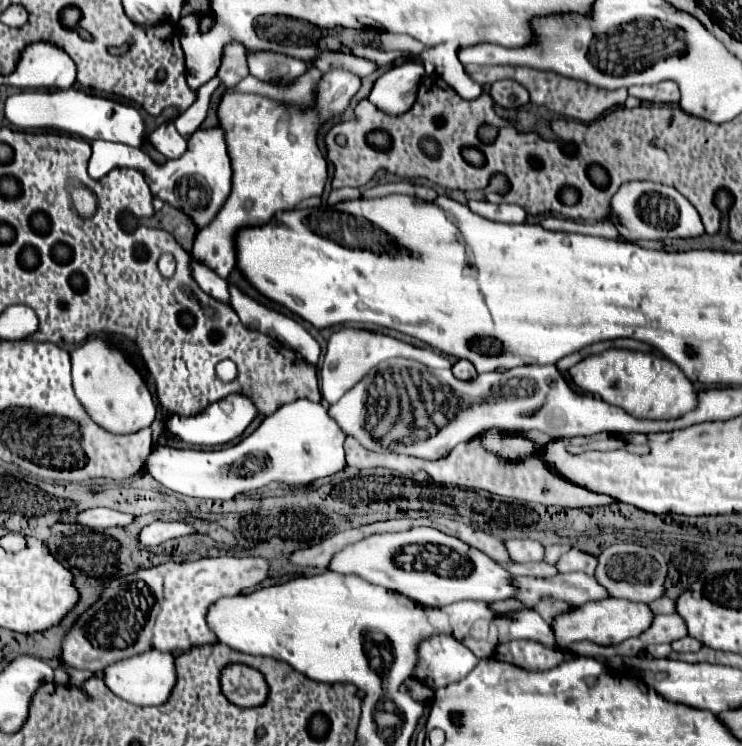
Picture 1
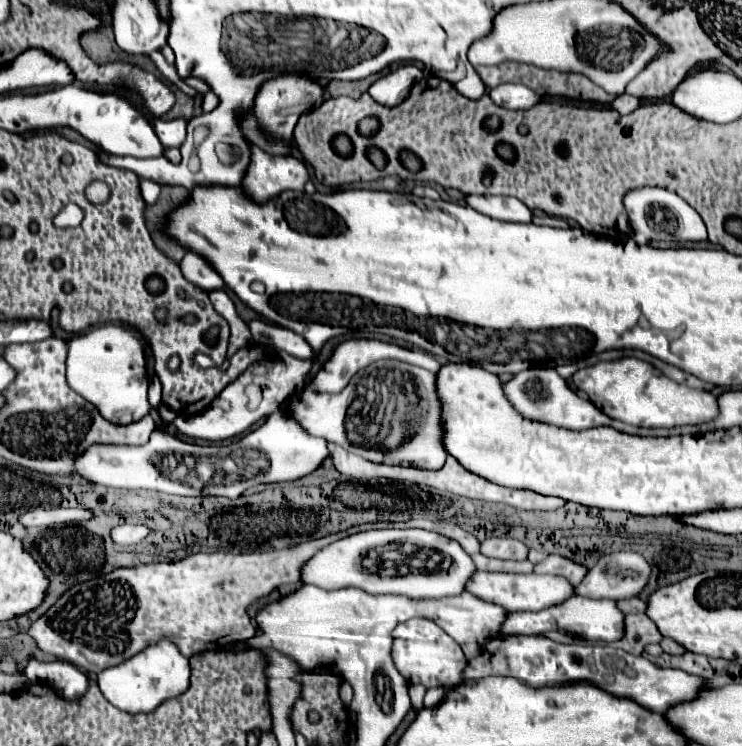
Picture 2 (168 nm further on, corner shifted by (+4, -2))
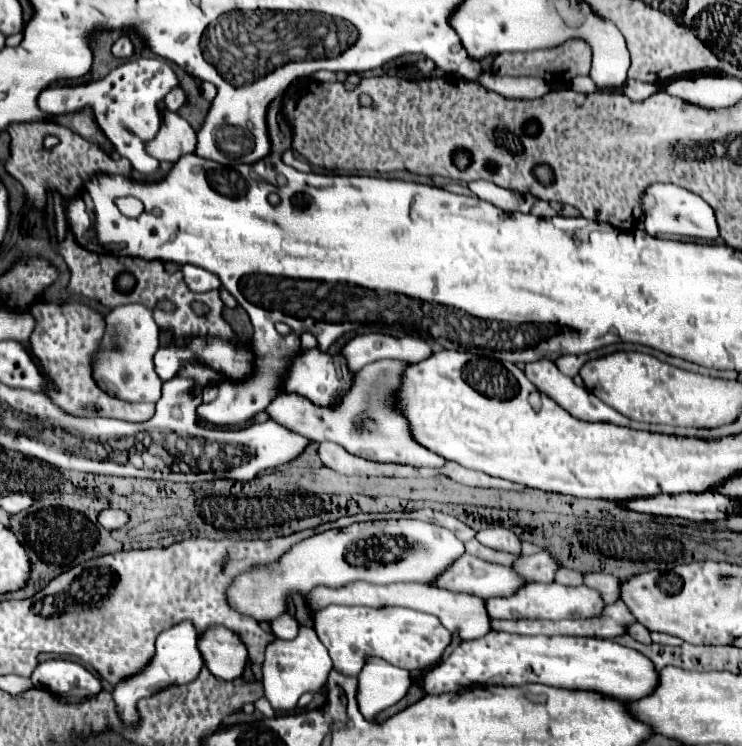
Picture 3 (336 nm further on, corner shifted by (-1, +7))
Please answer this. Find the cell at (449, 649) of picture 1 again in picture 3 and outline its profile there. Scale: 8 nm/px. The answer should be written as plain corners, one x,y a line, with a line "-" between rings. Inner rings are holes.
328,606
314,616
314,630
328,648
334,670
344,676
358,676
366,656
380,656
406,670
426,670
434,666
450,644
450,632
436,616
410,608
366,608
366,606

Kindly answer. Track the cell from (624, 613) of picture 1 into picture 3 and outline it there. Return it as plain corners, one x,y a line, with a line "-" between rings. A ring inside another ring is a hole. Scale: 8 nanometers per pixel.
558,582
552,584
530,584
526,590
518,590
518,594
510,598
488,598
486,608
490,618
494,620
564,620
564,618
598,618
602,616
606,602
602,594
588,586
562,586

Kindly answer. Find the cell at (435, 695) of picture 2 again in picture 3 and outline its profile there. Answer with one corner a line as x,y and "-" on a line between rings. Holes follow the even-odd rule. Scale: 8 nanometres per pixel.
490,630
482,638
462,642
446,660
442,660
440,666
434,666
424,674
426,694
454,692
472,684
526,684
526,682
538,682
546,686
572,688
572,690
594,690
602,696
610,696
620,702
634,702
646,698
658,688
660,672
656,670
650,658
614,640
578,638
578,636
520,636
520,634

